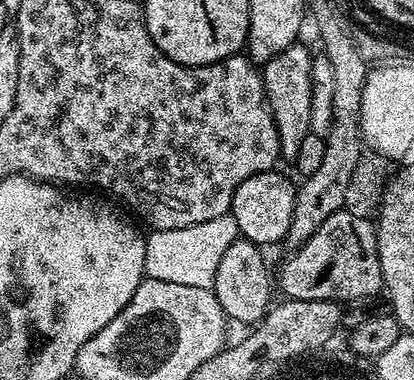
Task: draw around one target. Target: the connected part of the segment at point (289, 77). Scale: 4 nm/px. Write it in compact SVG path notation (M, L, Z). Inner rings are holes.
M297 44L278 52L278 56L262 66L264 94L268 97L268 107L278 128L280 156L284 160L295 160L298 156L298 144L302 144L302 140L306 140L310 133L313 57L313 51L308 51L303 44Z

